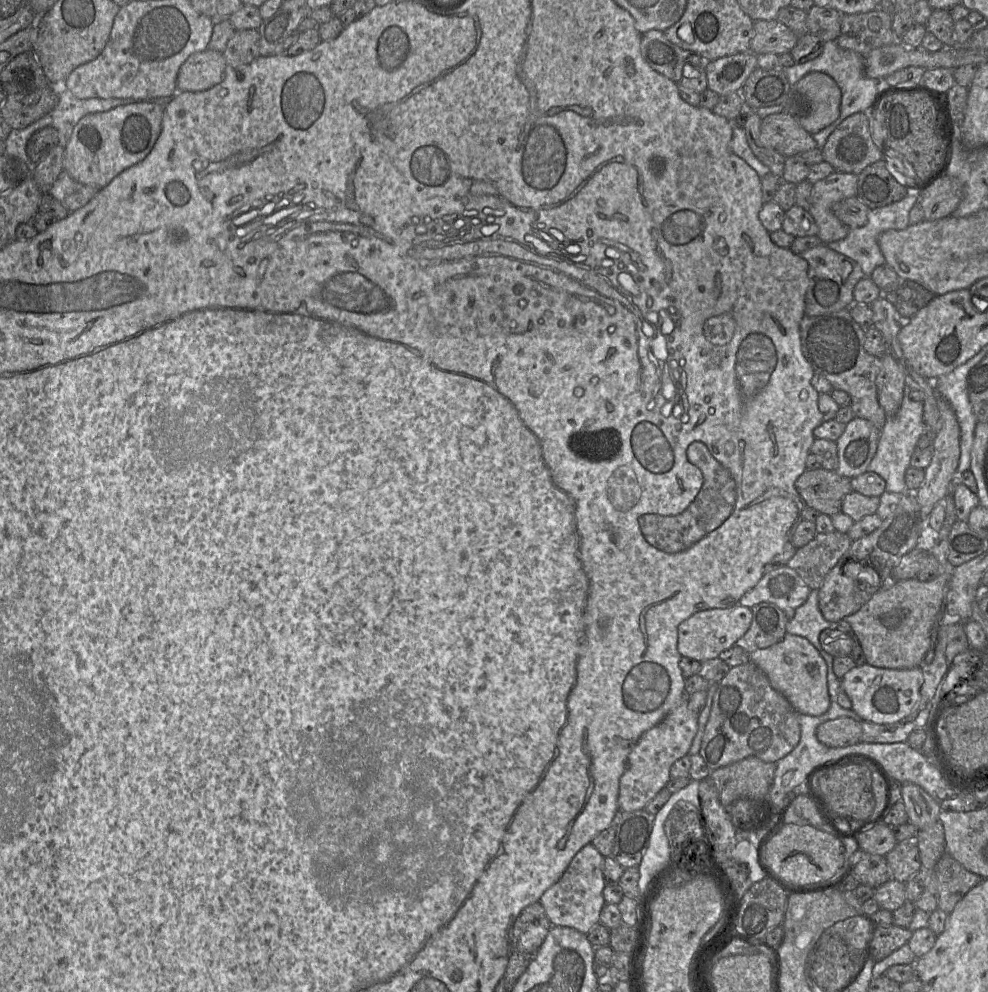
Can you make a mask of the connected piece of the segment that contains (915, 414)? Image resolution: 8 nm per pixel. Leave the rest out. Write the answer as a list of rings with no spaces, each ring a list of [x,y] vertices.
[[[905,385],[904,398],[899,410],[894,416],[886,416],[876,453],[866,472],[875,472],[881,476],[886,482],[886,491],[888,492],[902,494],[909,492],[905,483],[905,472],[910,467],[911,456],[924,432],[923,409],[922,401],[909,398],[909,388]]]

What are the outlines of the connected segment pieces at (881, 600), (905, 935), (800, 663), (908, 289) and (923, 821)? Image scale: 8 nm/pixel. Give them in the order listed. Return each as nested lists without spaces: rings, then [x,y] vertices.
[[[951,492],[946,495],[946,517],[936,535],[928,536],[928,553],[938,561],[938,575],[931,581],[919,581],[916,578],[901,580],[889,588],[880,588],[861,608],[845,619],[851,626],[863,650],[866,663],[879,668],[910,669],[922,664],[926,653],[934,647],[940,626],[940,614],[943,610],[943,599],[949,590],[949,581],[952,577],[954,566],[948,561],[948,537],[957,516]]]
[[[875,925],[870,941],[870,957],[878,962],[907,944],[913,929],[897,925]]]
[[[786,633],[776,644],[749,653],[749,661],[765,673],[771,686],[789,701],[798,714],[819,716],[829,709],[827,665],[806,638]]]
[[[905,280],[899,289],[890,292],[887,299],[895,305],[899,317],[910,319],[935,296],[933,292],[921,284],[912,280]]]
[[[911,782],[901,783],[901,799],[909,821],[917,828],[925,828],[938,820],[940,801],[936,801],[922,787]]]

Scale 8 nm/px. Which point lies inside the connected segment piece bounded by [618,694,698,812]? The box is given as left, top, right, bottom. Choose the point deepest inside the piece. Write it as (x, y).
(648, 767)

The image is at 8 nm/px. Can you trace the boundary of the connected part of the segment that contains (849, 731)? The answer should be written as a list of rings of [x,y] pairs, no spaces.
[[[849,717],[825,721],[816,728],[816,737],[828,747],[847,747],[861,741],[862,728]]]

